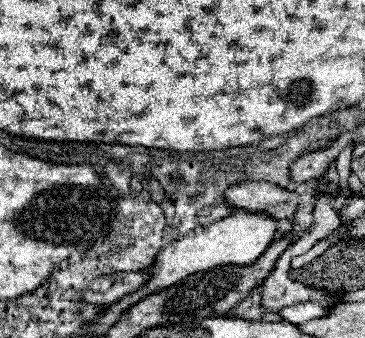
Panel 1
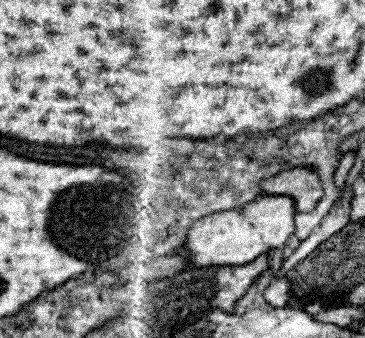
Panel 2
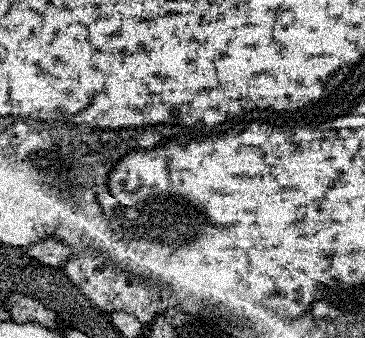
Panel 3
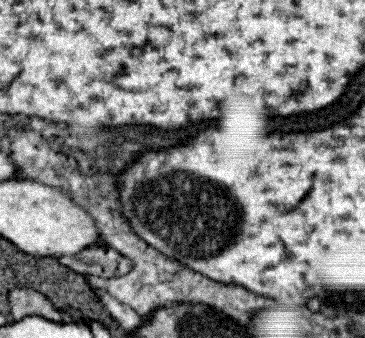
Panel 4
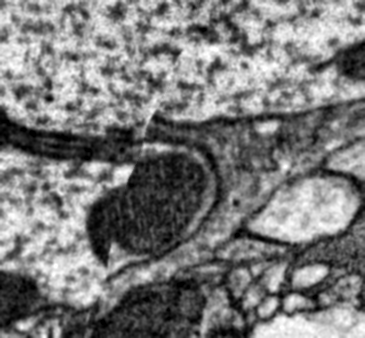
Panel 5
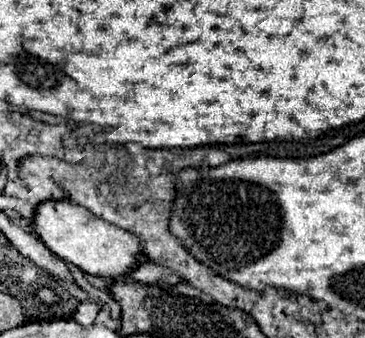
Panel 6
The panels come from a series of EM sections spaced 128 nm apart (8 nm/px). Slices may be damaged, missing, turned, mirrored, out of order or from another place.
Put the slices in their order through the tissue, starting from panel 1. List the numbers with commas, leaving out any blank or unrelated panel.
1, 2, 6, 5, 4, 3

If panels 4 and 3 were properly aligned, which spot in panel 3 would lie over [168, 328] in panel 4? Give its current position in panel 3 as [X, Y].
[155, 323]

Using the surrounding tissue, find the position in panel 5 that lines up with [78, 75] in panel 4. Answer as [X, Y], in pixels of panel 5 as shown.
[289, 62]

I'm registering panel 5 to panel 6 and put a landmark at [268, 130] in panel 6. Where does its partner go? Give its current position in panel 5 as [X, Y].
[83, 137]

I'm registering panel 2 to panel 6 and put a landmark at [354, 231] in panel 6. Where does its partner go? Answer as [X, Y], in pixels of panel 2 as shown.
[0, 232]

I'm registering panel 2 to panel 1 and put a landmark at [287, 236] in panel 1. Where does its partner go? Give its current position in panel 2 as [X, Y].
[288, 229]

